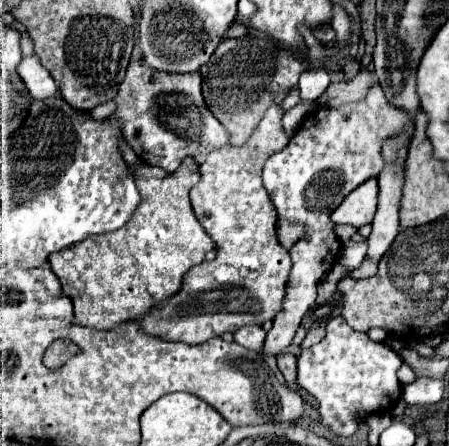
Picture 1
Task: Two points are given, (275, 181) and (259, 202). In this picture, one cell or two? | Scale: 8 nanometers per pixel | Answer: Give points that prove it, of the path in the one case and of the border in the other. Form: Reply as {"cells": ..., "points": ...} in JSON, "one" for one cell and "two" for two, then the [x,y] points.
{"cells":"two","points":[[279,219],[277,208],[274,208],[269,192],[263,185],[263,169],[267,159],[271,155],[282,151],[288,145],[290,138]]}

